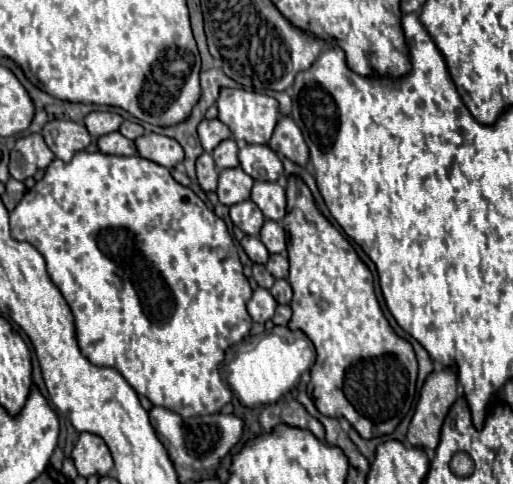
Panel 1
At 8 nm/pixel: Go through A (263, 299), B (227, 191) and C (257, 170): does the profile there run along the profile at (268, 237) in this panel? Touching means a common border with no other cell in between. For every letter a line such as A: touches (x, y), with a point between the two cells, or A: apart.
A: apart
B: apart
C: apart

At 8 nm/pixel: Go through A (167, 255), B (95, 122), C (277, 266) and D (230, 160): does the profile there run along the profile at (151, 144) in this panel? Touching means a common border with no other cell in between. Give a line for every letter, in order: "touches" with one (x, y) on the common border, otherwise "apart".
A: touches (153, 161)
B: apart
C: apart
D: apart

